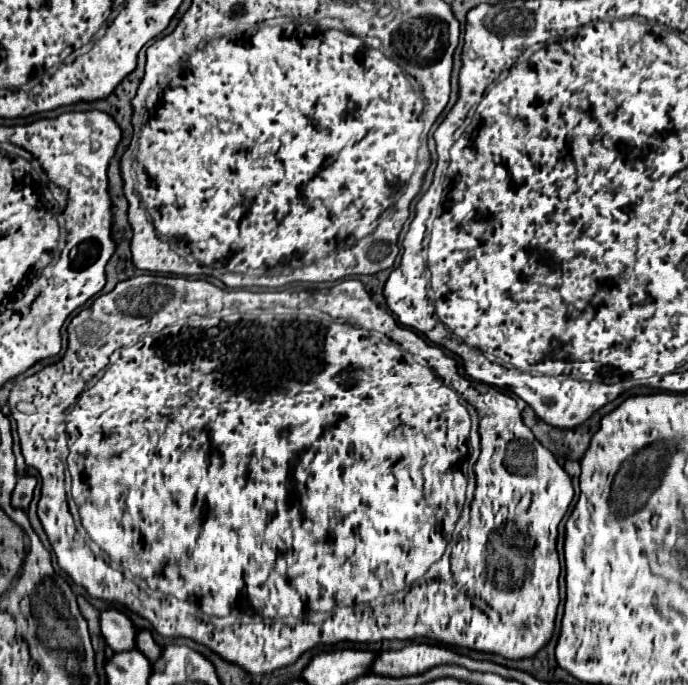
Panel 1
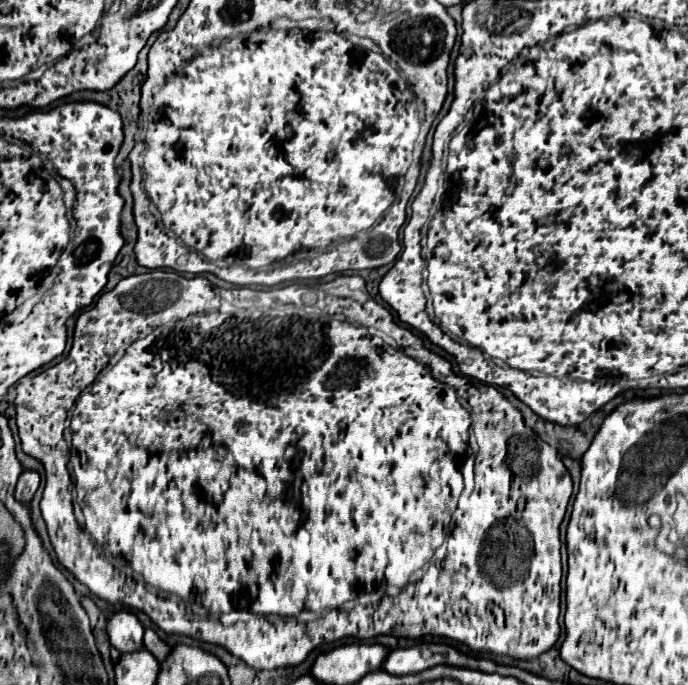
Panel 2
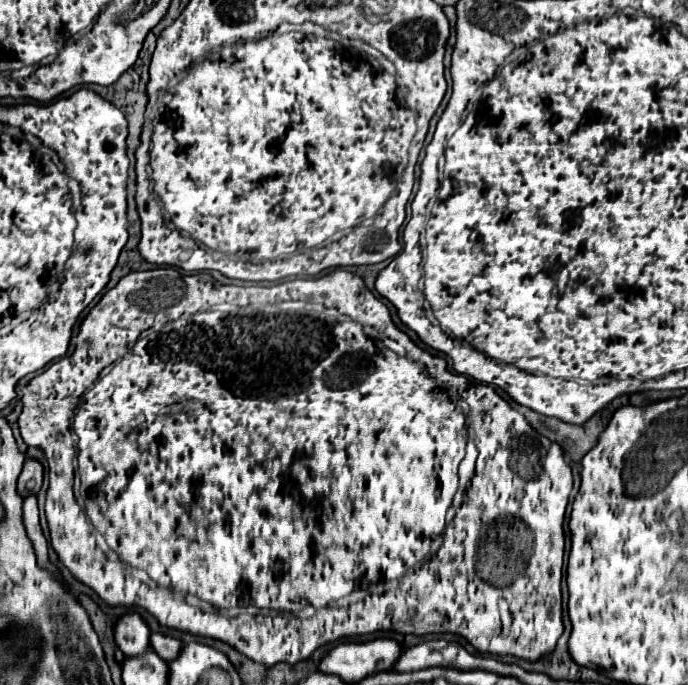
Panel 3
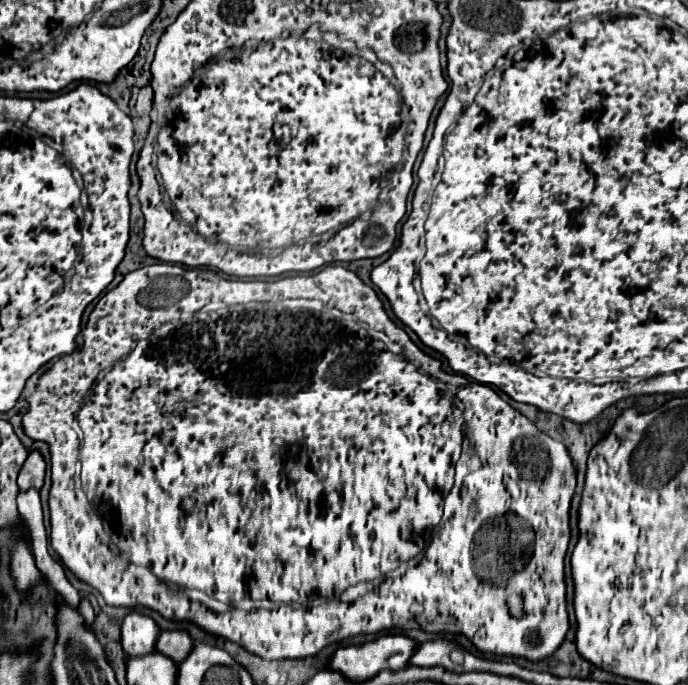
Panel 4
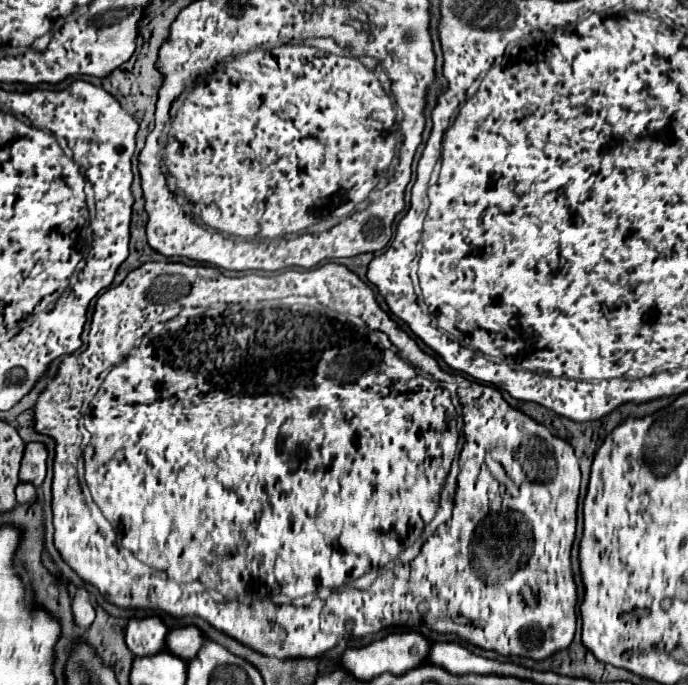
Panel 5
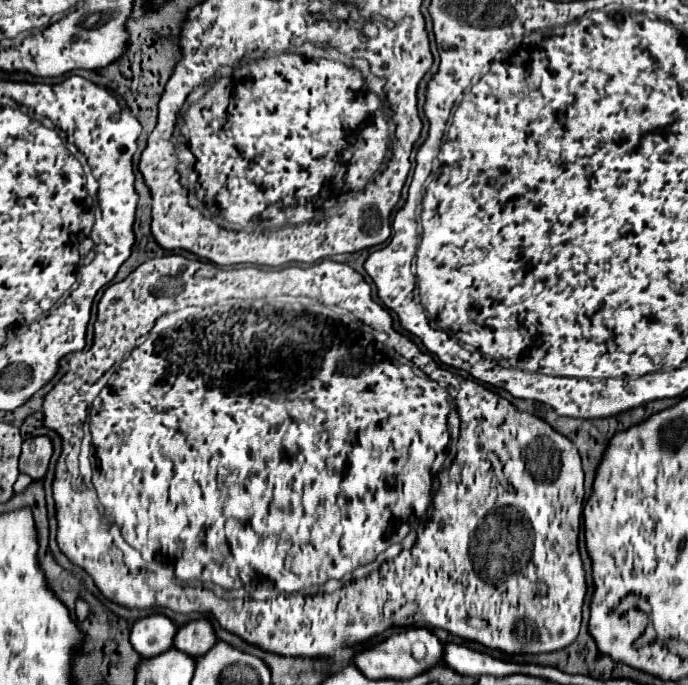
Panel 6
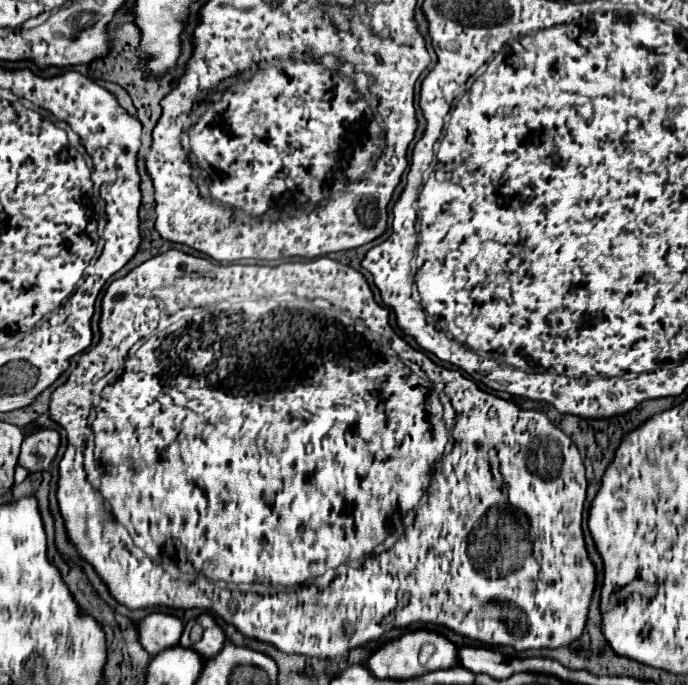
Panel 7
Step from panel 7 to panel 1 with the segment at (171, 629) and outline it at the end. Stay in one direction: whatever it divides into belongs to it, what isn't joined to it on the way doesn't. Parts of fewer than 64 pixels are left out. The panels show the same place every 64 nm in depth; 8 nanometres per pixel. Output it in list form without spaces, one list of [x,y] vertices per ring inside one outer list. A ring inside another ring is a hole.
[[[116,608],[104,610],[100,614],[100,632],[104,636],[104,642],[114,652],[126,652],[126,650],[134,648],[136,628],[134,628],[132,620]]]

